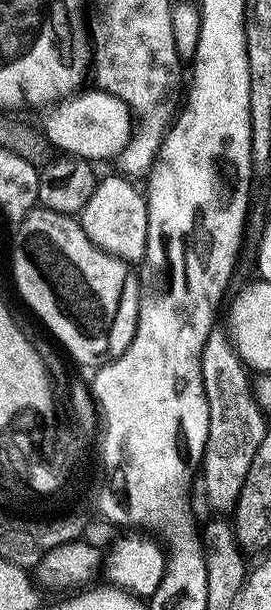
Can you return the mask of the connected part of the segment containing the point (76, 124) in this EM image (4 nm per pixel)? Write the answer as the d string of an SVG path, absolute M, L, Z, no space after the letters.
M100 89L78 94L70 98L49 120L43 128L50 144L63 151L70 151L81 161L94 161L93 159L113 159L120 156L121 151L128 146L130 139L135 134L135 119L129 106L119 97L108 95Z

